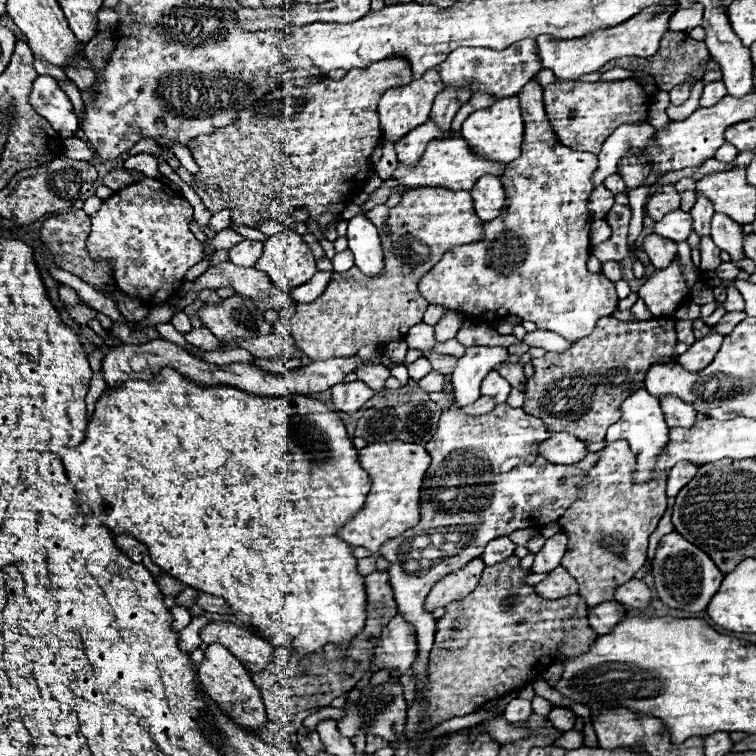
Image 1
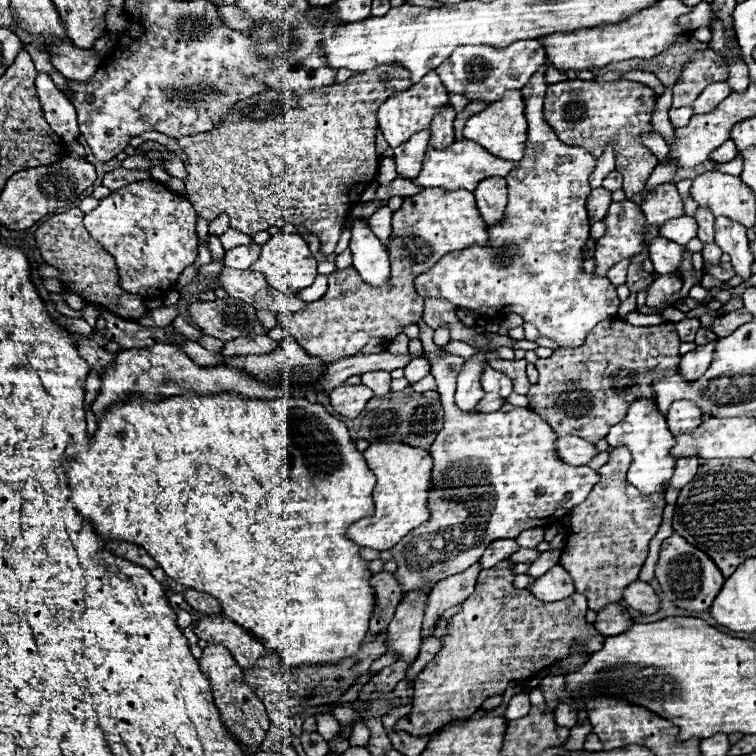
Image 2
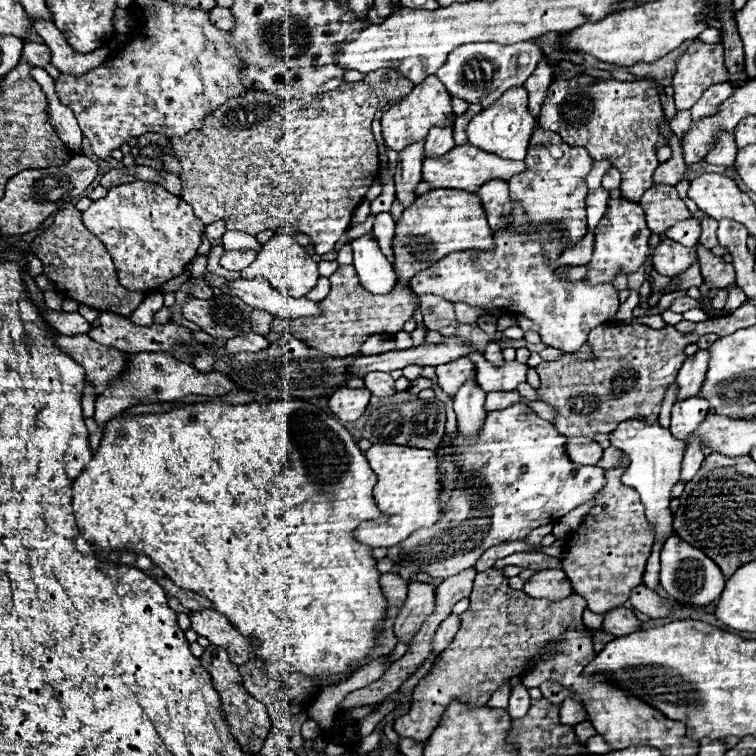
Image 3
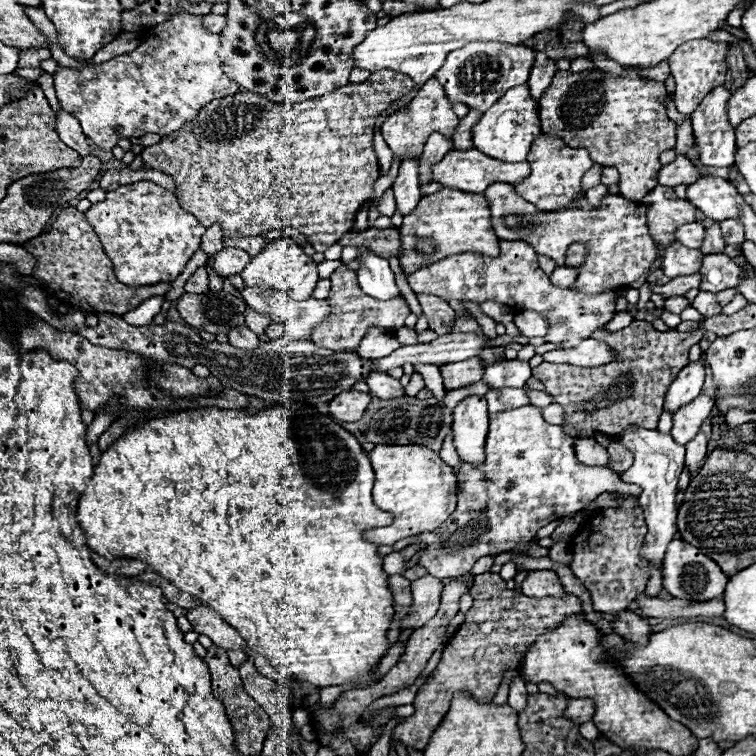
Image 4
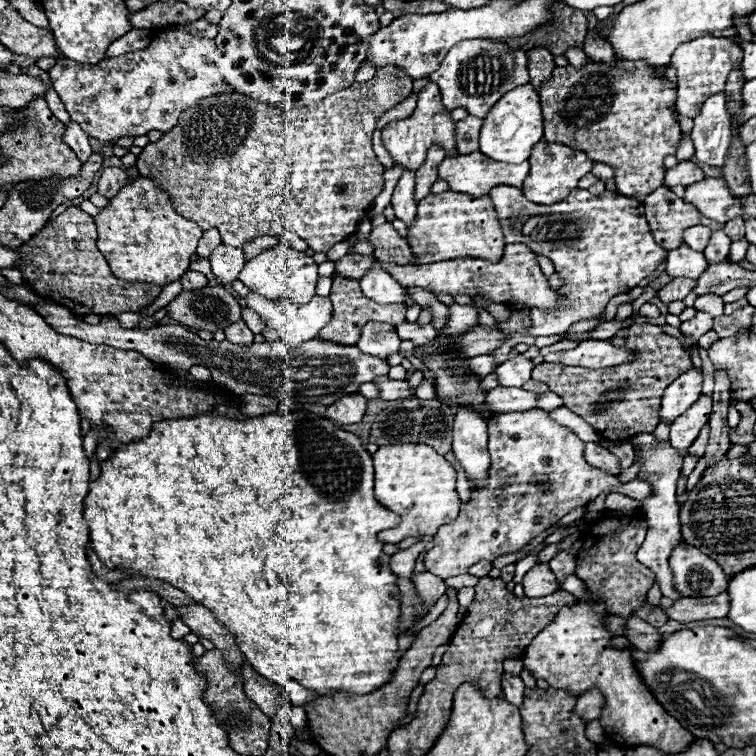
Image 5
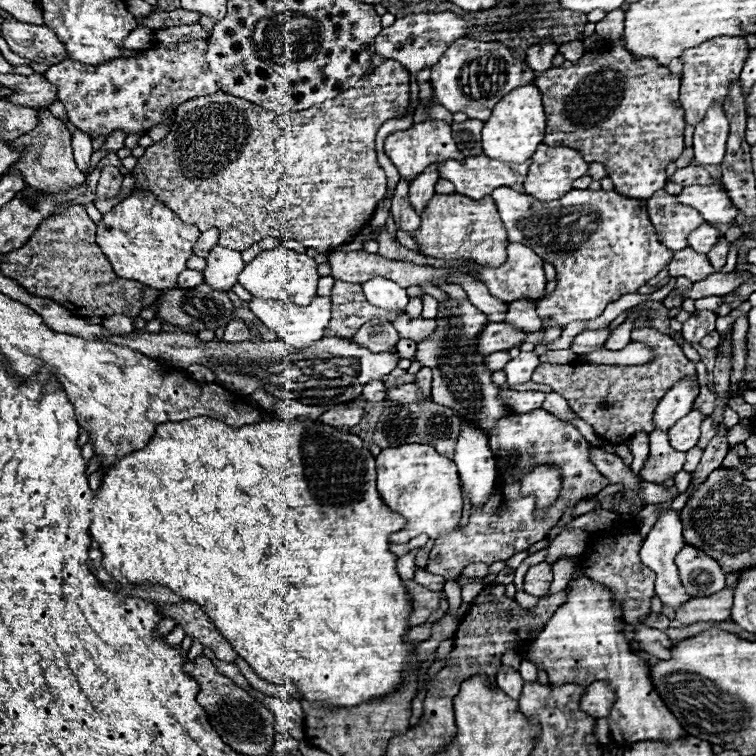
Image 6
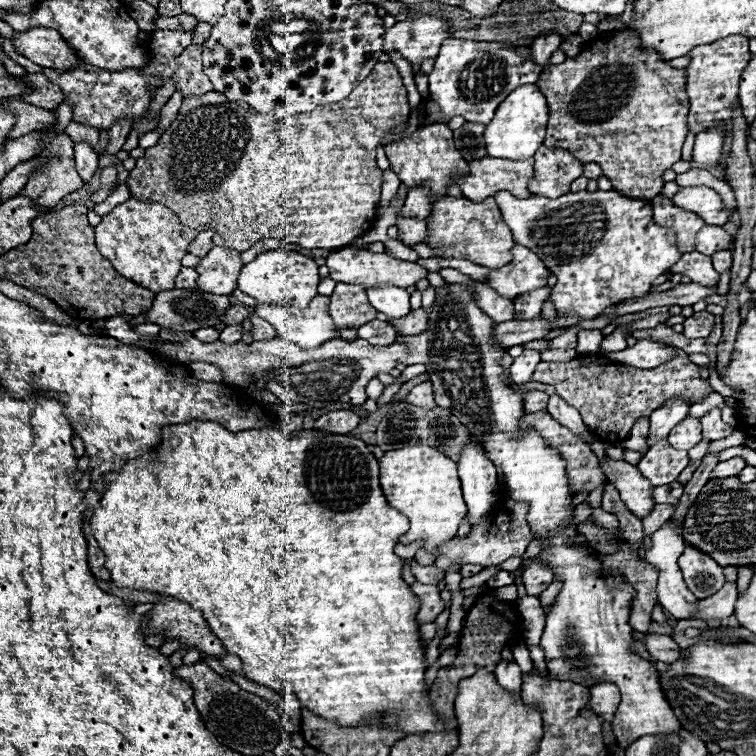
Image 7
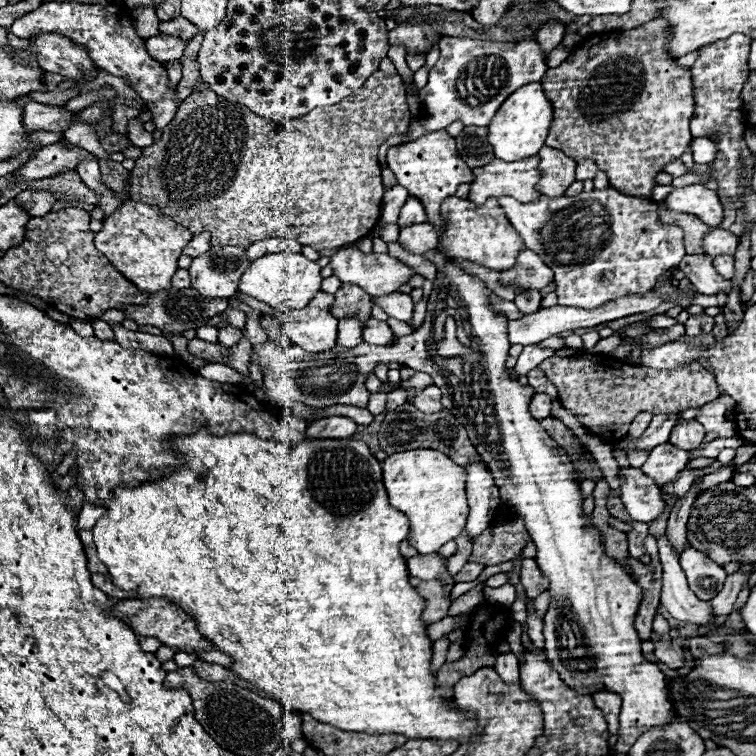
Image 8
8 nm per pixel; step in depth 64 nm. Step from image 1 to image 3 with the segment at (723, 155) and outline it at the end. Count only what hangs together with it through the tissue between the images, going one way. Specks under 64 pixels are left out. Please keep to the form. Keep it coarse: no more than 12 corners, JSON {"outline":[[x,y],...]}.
{"outline":[[722,134],[704,158],[716,166],[732,166],[736,144],[732,134]]}

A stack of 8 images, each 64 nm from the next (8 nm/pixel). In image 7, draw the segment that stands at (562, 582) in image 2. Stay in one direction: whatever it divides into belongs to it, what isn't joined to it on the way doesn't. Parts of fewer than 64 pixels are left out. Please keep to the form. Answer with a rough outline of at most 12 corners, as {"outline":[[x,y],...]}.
{"outline":[[540,562],[528,564],[522,574],[526,592],[540,596],[554,578]]}

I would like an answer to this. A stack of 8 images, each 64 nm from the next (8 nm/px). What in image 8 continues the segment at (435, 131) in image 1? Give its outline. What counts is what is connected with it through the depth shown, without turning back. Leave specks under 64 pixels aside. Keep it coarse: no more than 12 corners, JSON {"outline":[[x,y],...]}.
{"outline":[[430,224],[400,230],[402,248],[424,254],[436,248],[438,232]]}

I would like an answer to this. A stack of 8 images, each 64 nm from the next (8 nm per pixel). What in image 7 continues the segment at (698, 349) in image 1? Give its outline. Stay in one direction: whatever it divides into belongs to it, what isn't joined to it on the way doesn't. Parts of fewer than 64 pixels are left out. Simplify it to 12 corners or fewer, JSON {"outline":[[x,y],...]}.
{"outline":[[682,396],[650,416],[648,444],[666,438],[690,404]]}

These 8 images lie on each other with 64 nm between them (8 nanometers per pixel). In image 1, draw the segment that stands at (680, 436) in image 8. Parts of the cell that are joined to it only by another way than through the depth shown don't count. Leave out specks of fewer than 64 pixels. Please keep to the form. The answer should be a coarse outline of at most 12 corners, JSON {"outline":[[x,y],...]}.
{"outline":[[676,396],[660,400],[668,426],[692,428],[696,410]]}

